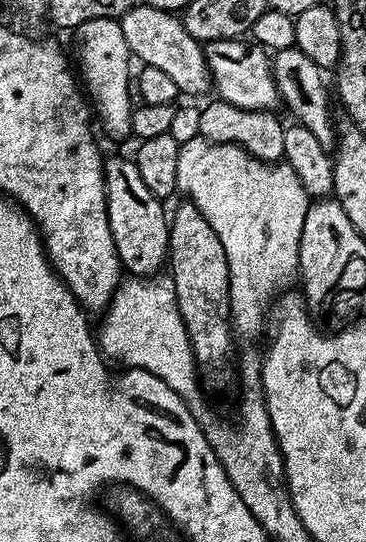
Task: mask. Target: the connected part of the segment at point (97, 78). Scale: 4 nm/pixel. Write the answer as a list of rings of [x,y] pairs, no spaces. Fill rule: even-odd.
[[[114,18],[86,20],[75,30],[77,36],[77,57],[80,76],[86,92],[93,102],[93,109],[102,131],[113,141],[132,138],[132,111],[127,94],[127,81],[133,70],[132,56],[121,32],[118,20]]]

